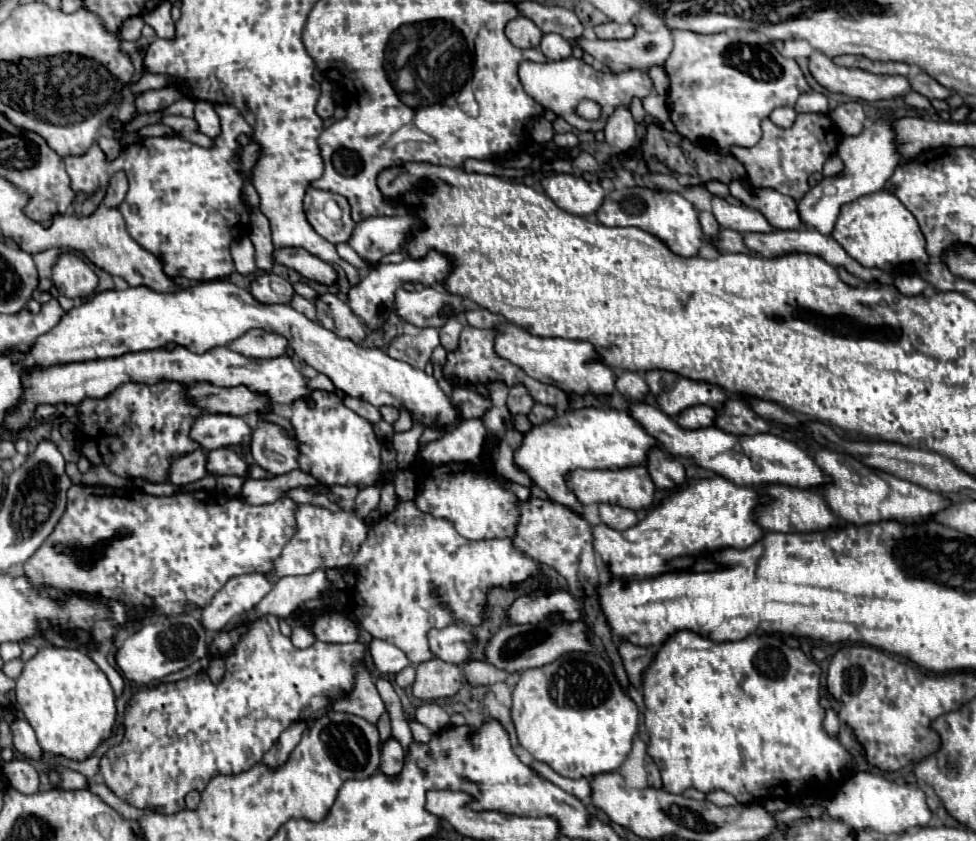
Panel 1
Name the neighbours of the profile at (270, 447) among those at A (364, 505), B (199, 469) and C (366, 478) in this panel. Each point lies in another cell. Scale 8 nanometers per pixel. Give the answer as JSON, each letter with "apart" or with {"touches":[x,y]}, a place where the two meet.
{"A":"apart","B":"apart","C":{"touches":[296,450]}}

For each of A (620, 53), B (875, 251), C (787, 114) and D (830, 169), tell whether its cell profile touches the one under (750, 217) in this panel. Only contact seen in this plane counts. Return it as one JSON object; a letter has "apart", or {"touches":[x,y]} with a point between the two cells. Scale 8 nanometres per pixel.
{"A":"apart","B":"apart","C":"apart","D":"apart"}

